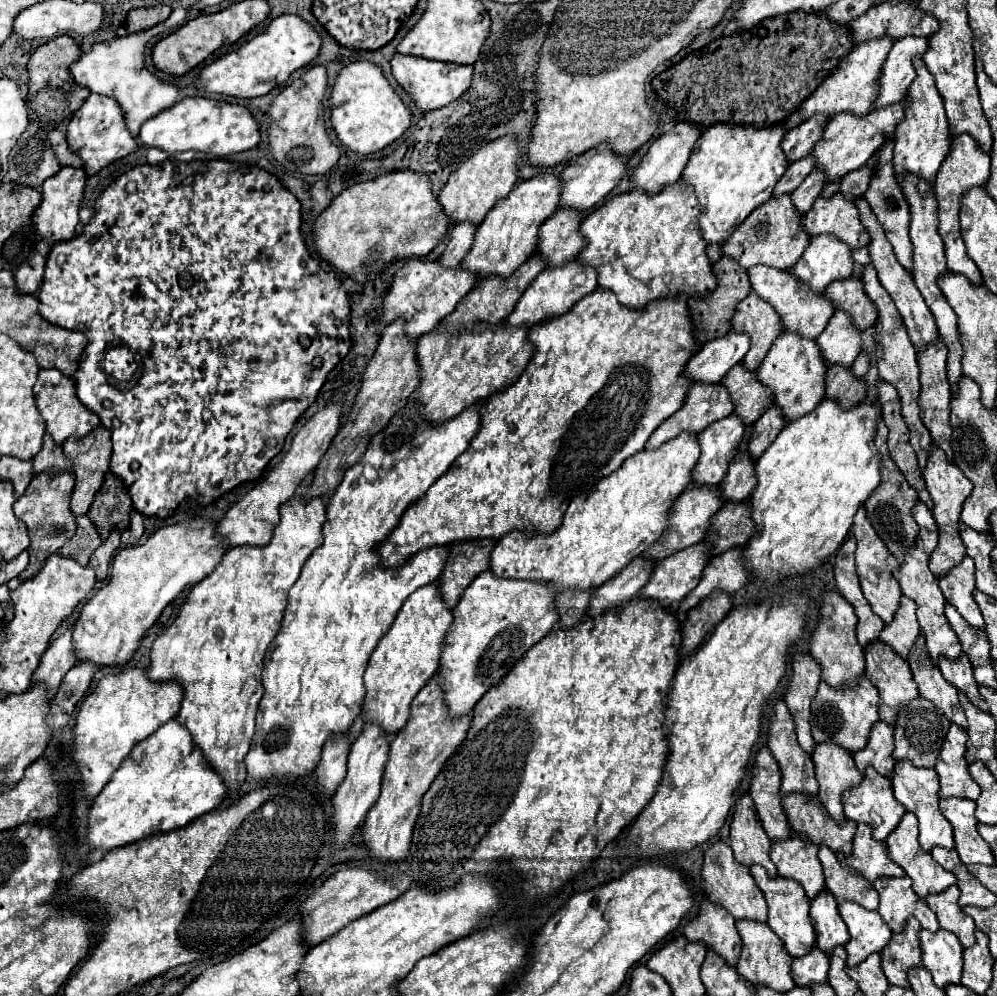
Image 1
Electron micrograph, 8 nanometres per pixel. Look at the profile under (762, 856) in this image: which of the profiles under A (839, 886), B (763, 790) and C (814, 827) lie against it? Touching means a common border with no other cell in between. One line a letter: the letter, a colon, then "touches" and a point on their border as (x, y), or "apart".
A: apart
B: touches (759, 818)
C: apart

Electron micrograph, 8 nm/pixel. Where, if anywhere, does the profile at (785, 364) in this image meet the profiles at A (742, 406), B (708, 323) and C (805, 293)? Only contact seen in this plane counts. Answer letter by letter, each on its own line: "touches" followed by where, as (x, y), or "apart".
A: touches (765, 386)
B: apart
C: touches (798, 334)

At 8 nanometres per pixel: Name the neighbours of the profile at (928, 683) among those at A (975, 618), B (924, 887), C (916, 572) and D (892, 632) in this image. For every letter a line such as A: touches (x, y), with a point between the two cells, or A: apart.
A: apart
B: apart
C: touches (927, 650)
D: touches (912, 647)

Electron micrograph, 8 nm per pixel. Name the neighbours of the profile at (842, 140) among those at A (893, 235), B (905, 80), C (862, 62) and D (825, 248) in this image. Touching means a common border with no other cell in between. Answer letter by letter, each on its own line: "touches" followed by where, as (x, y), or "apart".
A: touches (883, 143)
B: touches (890, 103)
C: touches (850, 111)
D: apart

